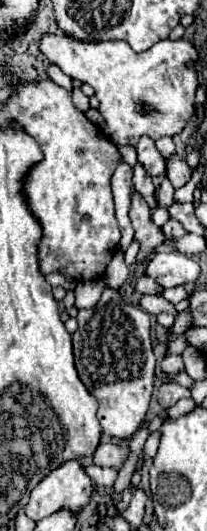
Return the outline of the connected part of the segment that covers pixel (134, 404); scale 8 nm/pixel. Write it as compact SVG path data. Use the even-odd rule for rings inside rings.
M105 287L99 303L91 309L81 309L77 315L79 329L73 333L73 355L75 355L75 367L89 389L91 395L99 401L99 423L105 437L117 437L127 439L133 435L139 425L145 419L145 413L149 409L151 393L153 393L153 377L155 377L155 355L151 349L149 339L149 315L141 311L135 305L125 303L123 295L111 287Z

